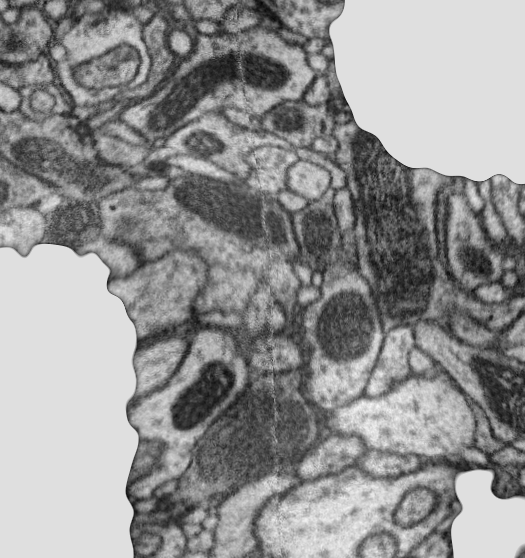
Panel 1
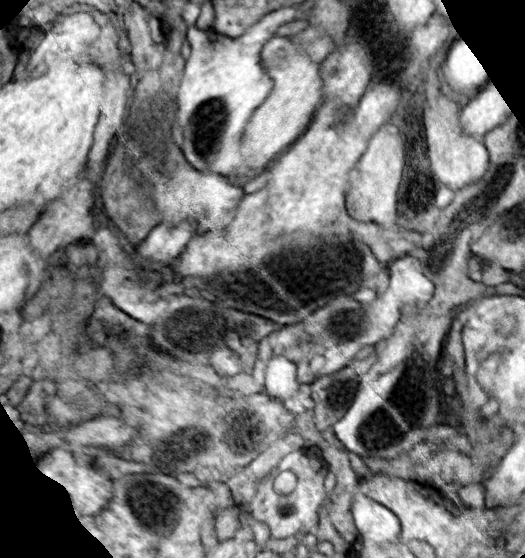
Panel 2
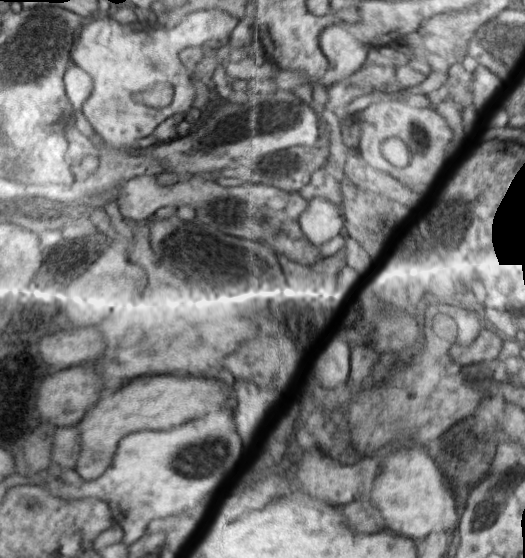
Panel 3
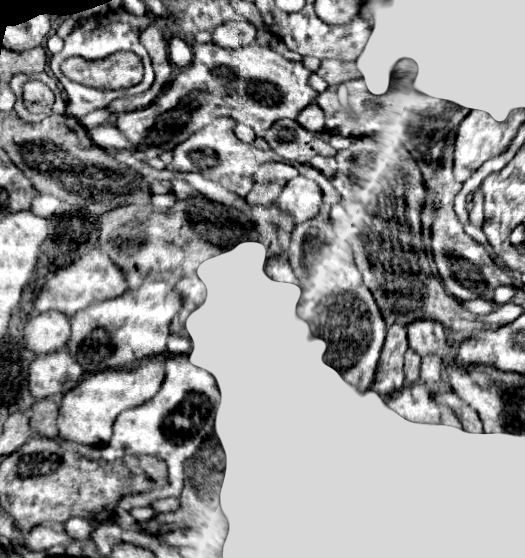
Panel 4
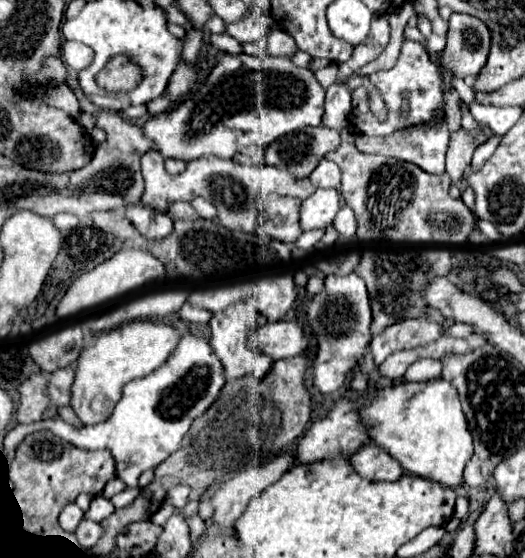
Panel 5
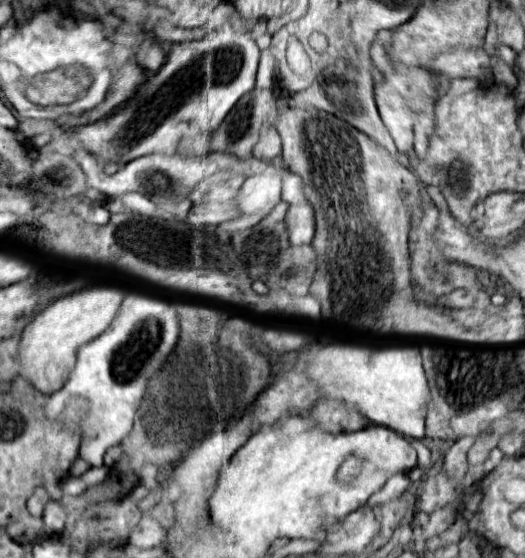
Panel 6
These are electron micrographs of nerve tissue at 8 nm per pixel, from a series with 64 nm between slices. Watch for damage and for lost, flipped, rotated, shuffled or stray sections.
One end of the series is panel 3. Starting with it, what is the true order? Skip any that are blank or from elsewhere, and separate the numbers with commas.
3, 2, 5, 6, 1, 4

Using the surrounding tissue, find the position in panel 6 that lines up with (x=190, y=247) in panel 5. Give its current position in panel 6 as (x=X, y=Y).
(x=123, y=234)

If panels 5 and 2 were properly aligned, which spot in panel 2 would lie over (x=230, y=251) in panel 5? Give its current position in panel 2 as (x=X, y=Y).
(x=319, y=280)

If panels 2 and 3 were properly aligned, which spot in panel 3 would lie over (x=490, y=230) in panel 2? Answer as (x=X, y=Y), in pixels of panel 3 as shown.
(x=43, y=181)

